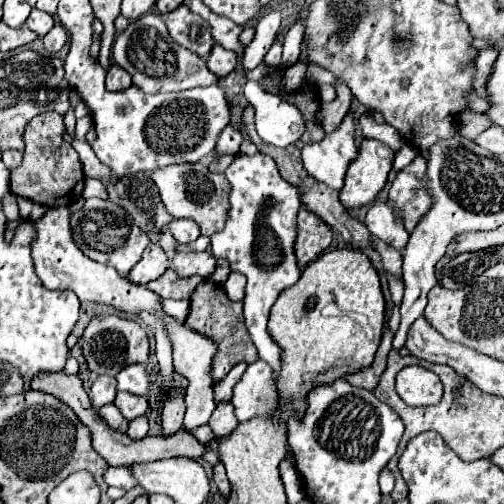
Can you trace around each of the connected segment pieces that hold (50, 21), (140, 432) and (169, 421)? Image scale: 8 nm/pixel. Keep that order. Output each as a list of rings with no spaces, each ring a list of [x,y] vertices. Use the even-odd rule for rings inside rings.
[[[32,8],[30,16],[26,20],[26,26],[30,30],[34,30],[38,36],[46,36],[46,32],[54,26],[54,18],[48,12],[42,12],[38,8]]]
[[[138,416],[134,420],[130,420],[130,428],[128,428],[128,436],[132,436],[134,440],[140,440],[148,434],[148,420],[146,416]]]
[[[164,394],[162,400],[162,428],[164,428],[164,436],[172,436],[178,430],[182,430],[182,418],[186,412],[186,404],[180,396],[172,396],[172,394]]]

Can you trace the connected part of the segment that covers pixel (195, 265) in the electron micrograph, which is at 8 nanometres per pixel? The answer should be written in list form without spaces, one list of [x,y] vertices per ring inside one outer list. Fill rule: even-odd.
[[[178,252],[172,258],[172,268],[180,278],[188,278],[194,274],[206,278],[214,272],[216,260],[208,252]]]

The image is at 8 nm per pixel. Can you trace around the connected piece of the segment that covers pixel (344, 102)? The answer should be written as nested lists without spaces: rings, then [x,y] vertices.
[[[336,78],[336,100],[330,104],[322,104],[320,112],[318,112],[318,122],[326,132],[336,130],[336,120],[342,120],[342,116],[346,116],[346,112],[350,110],[350,102],[352,102],[352,92],[350,88]]]

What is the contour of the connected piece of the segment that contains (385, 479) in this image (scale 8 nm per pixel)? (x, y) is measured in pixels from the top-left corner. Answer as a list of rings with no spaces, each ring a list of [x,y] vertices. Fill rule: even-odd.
[[[388,468],[380,472],[380,488],[382,488],[382,494],[390,494],[394,488],[394,474]]]

